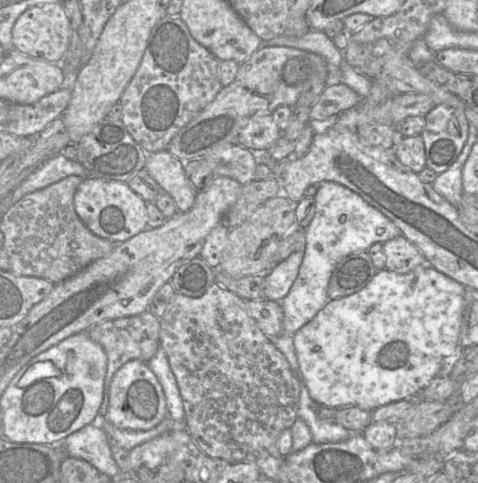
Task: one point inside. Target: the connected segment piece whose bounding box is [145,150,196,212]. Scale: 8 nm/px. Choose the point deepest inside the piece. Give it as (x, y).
(168, 170)

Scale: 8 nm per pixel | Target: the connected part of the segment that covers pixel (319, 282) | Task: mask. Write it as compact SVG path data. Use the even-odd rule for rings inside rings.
M321 182L314 199L315 214L305 228L306 247L298 275L288 294L277 301L280 302L284 312L282 330L278 336L270 337L299 379L300 371L294 348L294 335L330 301L327 288L336 265L350 254L367 251L375 243L385 243L402 235L395 223L381 211L371 206L359 194L337 182Z

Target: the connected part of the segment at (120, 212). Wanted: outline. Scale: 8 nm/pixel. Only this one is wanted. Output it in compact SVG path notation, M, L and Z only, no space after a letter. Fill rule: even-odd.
M85 177L75 192L74 207L94 234L113 242L124 242L148 227L147 202L126 182Z

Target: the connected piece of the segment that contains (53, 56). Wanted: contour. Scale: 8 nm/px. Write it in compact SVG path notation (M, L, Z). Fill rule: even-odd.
M47 3L25 10L12 29L14 49L50 63L61 63L70 43L70 23L62 3Z

